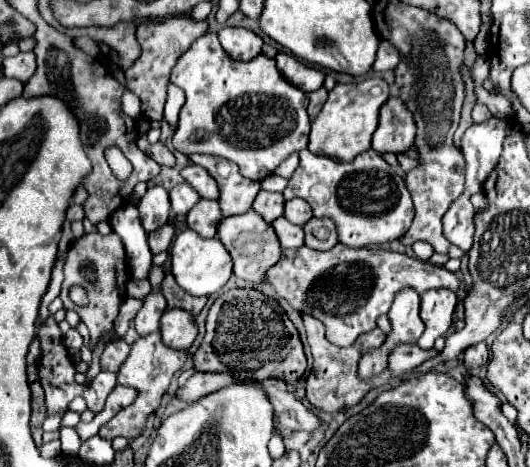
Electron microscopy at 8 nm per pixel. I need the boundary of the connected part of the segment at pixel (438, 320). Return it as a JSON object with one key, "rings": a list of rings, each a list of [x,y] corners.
{"rings":[[[430,289],[422,295],[420,317],[426,325],[424,335],[418,339],[418,345],[422,345],[422,349],[434,347],[434,341],[448,331],[448,327],[452,325],[456,301],[456,295],[448,289]]]}

